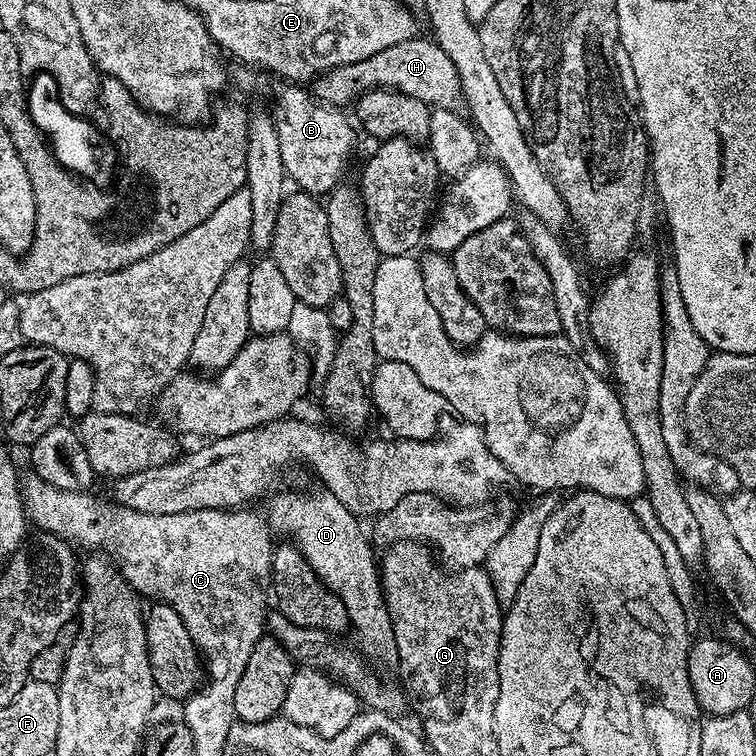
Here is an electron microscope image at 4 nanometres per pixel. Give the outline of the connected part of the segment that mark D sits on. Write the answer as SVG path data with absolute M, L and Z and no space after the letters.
M327 490L320 492L280 492L268 504L266 515L273 533L280 532L291 543L295 544L310 566L320 575L320 580L332 592L342 598L348 611L348 623L361 636L359 647L365 656L376 660L396 660L396 639L392 625L392 611L388 609L388 602L384 598L384 585L382 583L382 568L378 563L378 552L370 539L366 528L363 528L361 517L356 516L346 506L340 504L334 494Z

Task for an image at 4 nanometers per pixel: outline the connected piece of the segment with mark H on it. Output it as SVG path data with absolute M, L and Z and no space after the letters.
M415 38L398 42L381 50L373 57L353 64L342 64L316 77L314 95L317 100L333 106L348 106L360 99L360 96L375 88L387 88L413 95L431 106L452 106L462 96L460 75L454 62L442 50L435 39Z

